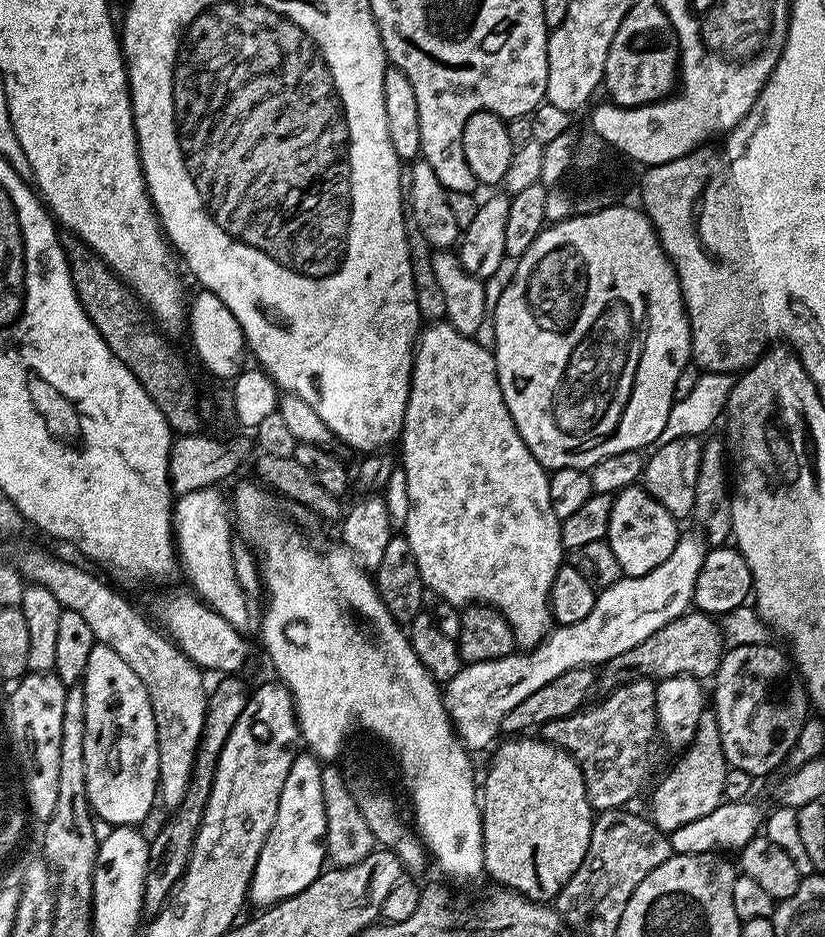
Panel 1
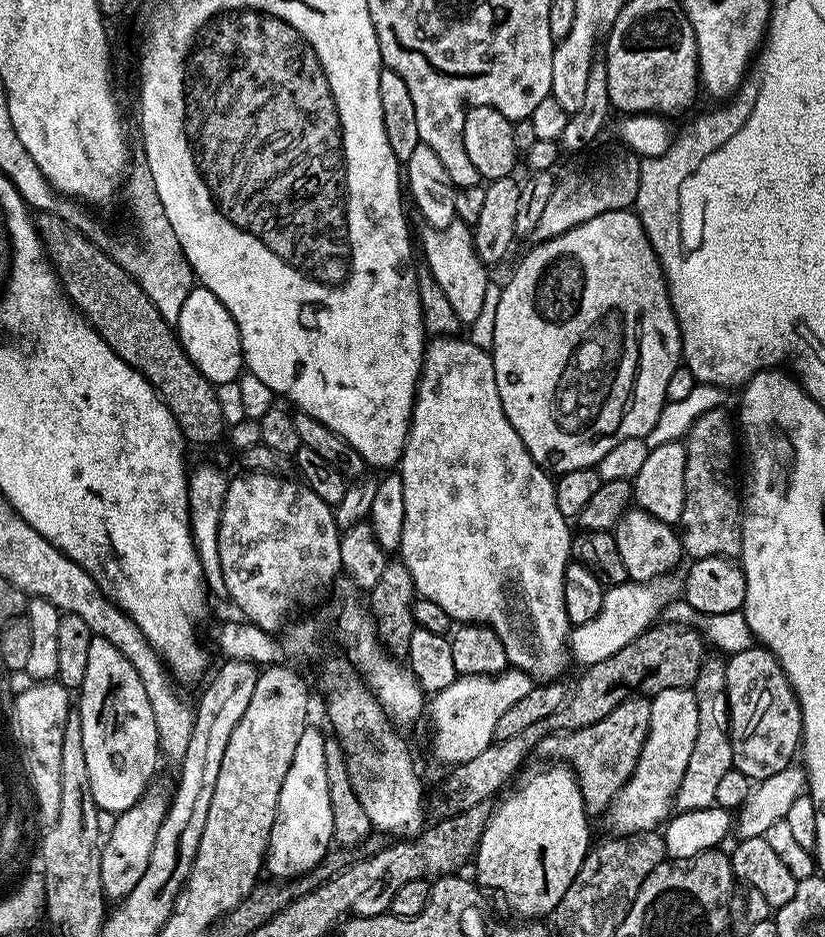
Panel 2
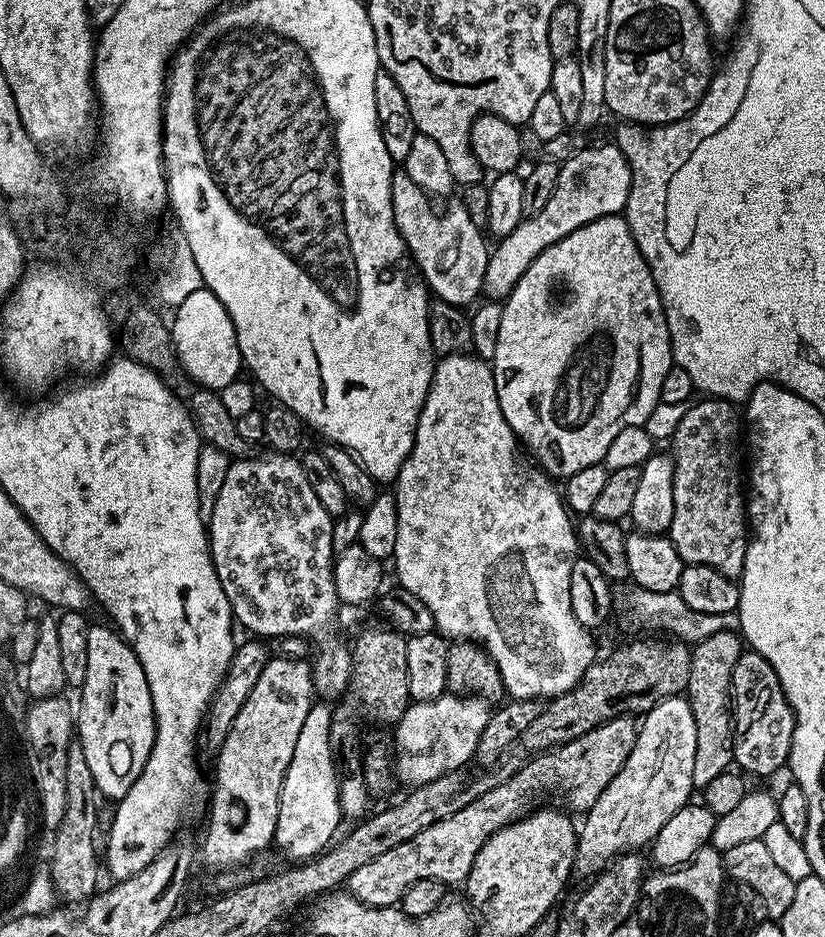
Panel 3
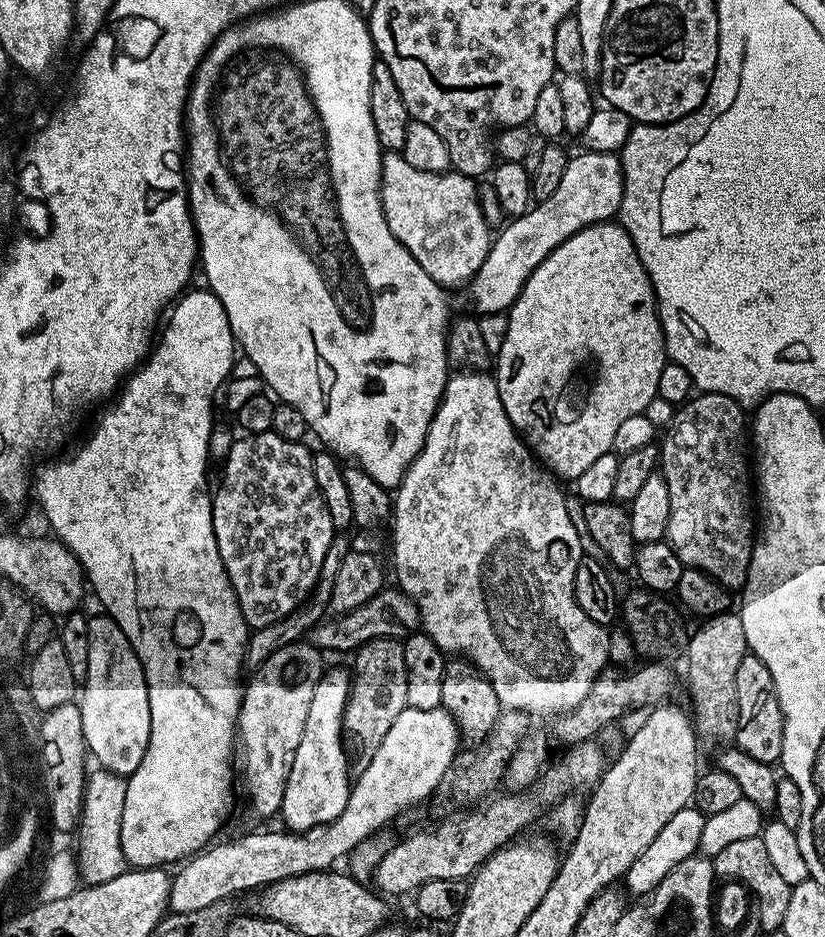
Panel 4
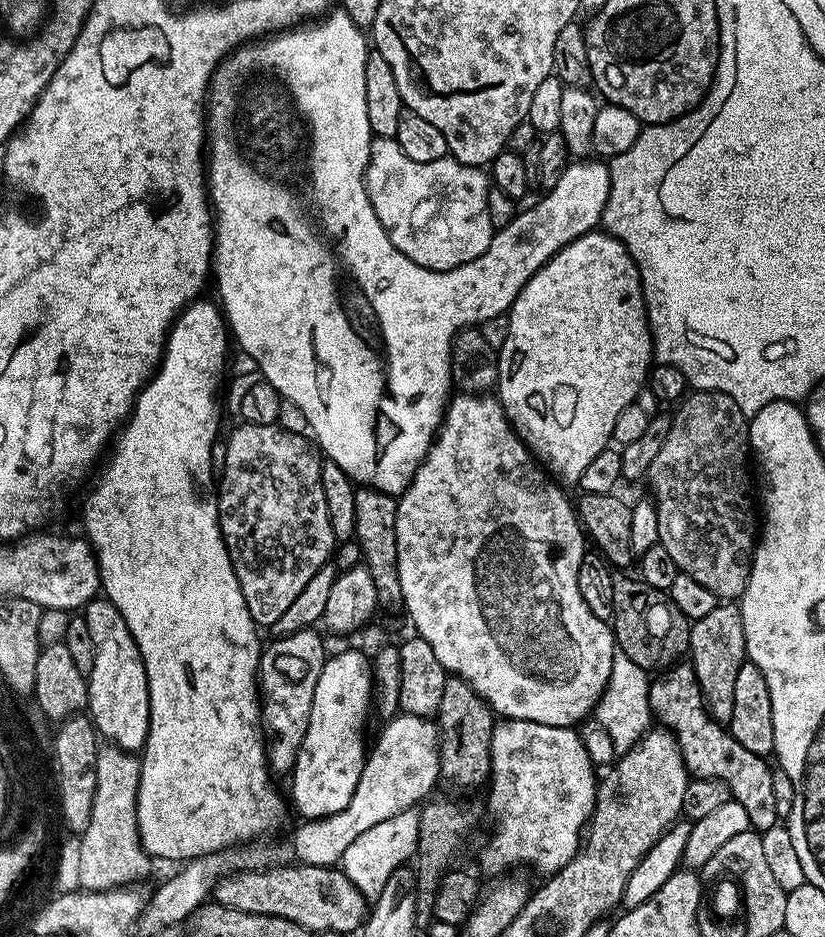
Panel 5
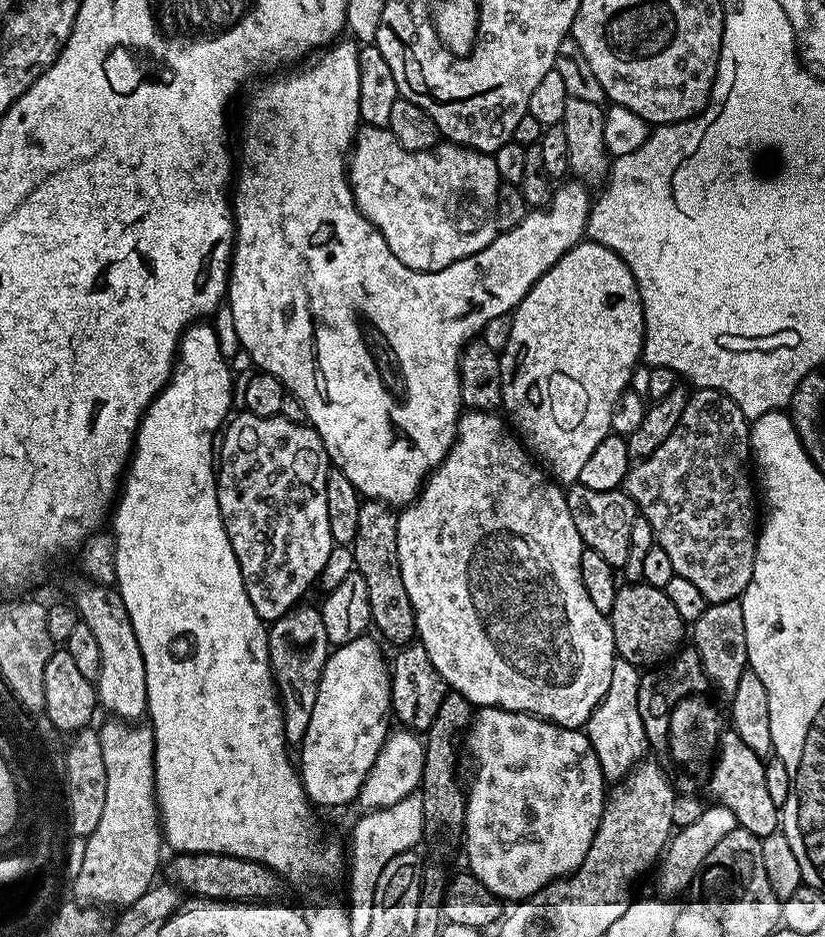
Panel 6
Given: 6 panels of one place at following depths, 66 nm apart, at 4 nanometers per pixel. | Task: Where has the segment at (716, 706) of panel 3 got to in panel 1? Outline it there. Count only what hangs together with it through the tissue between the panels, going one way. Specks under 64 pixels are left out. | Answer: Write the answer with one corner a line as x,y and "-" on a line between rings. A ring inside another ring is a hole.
706,710
702,718
698,718
696,736
681,756
684,757
673,766
652,794
650,819
657,830
665,834
671,834
690,822
698,822
698,818
706,818
706,814
714,814
714,810
725,803
724,787
729,767
722,750
715,711

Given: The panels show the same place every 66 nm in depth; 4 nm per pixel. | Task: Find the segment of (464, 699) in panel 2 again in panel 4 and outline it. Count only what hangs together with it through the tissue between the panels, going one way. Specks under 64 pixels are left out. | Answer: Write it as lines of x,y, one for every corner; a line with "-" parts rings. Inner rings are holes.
439,707
434,710
418,710
417,708
404,708
402,714
398,714
398,718
394,718
394,723
390,725
390,731
387,732
386,738
382,738
382,746
378,746
378,750
374,750
374,758
370,758
370,766
366,766
366,770
360,772
351,785
348,793
348,801
346,802
346,810
342,810
342,814
338,814
338,818
334,818
334,822
323,824
322,826
314,826
306,832
294,832
291,830
279,830
280,832
248,832
245,836
240,836
237,840
224,840
213,843
211,846
204,849
203,852
197,852
195,856
183,861
179,865
180,873
175,873
172,881
172,893
168,899
168,906
172,912
197,912
198,910
206,910
206,906
214,906
214,902
219,900
227,900
229,898
236,898
239,892
243,894
251,893
253,890
265,888
267,884
278,882
282,878
290,878
291,876
301,876
307,872
322,872
331,869
340,859
351,857
354,849
359,844
365,843
369,838
375,837
376,832
383,824
388,824
395,818
399,812
404,811
406,808
412,807
414,804
420,804
429,799
435,793
438,782
442,782
442,774
446,774
446,770
450,770
450,766
456,761
456,753
461,751
462,737
460,729
456,727
454,718
444,708

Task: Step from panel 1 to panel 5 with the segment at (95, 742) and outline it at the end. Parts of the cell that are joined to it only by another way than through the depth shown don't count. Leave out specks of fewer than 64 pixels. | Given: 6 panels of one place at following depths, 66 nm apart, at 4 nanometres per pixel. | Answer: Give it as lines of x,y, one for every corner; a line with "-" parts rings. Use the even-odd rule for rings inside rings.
97,598
85,604
82,615
86,627
90,629
90,638
94,641
94,666
88,682
87,715
96,726
97,733
104,736
109,745
122,748
126,752
135,753
143,749
148,740
148,719
150,718
150,698
148,697
148,679
142,662
142,654
130,634
130,626
126,626
126,618
107,598

